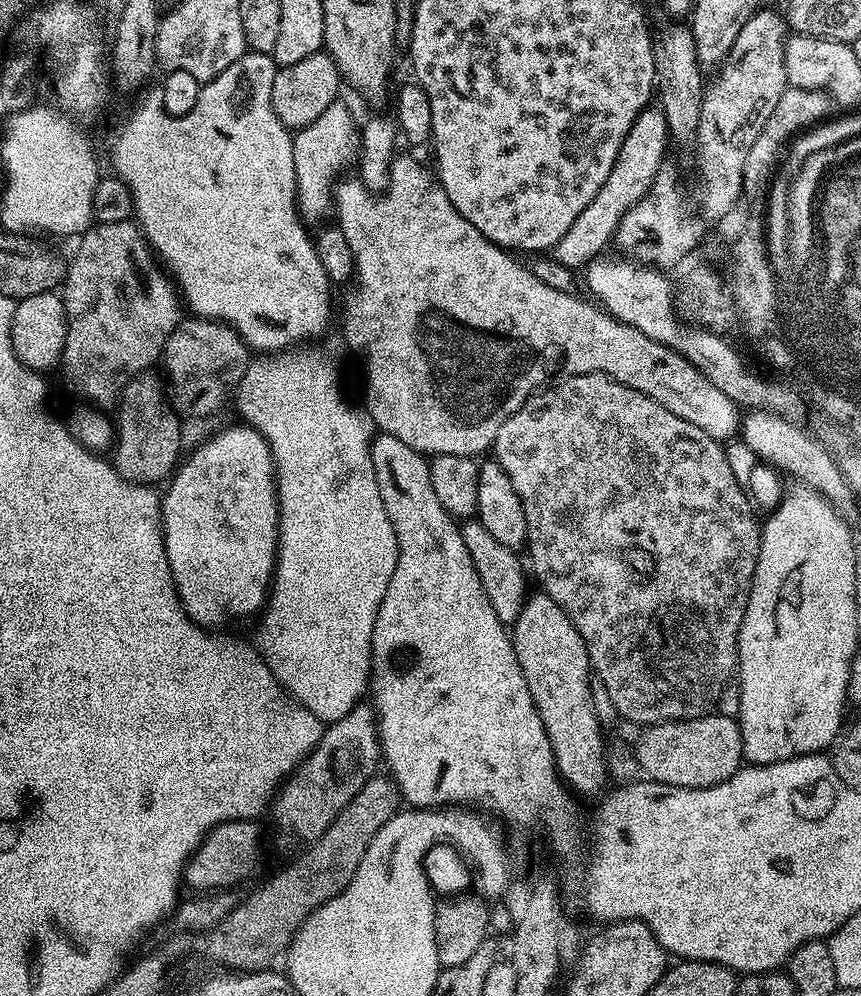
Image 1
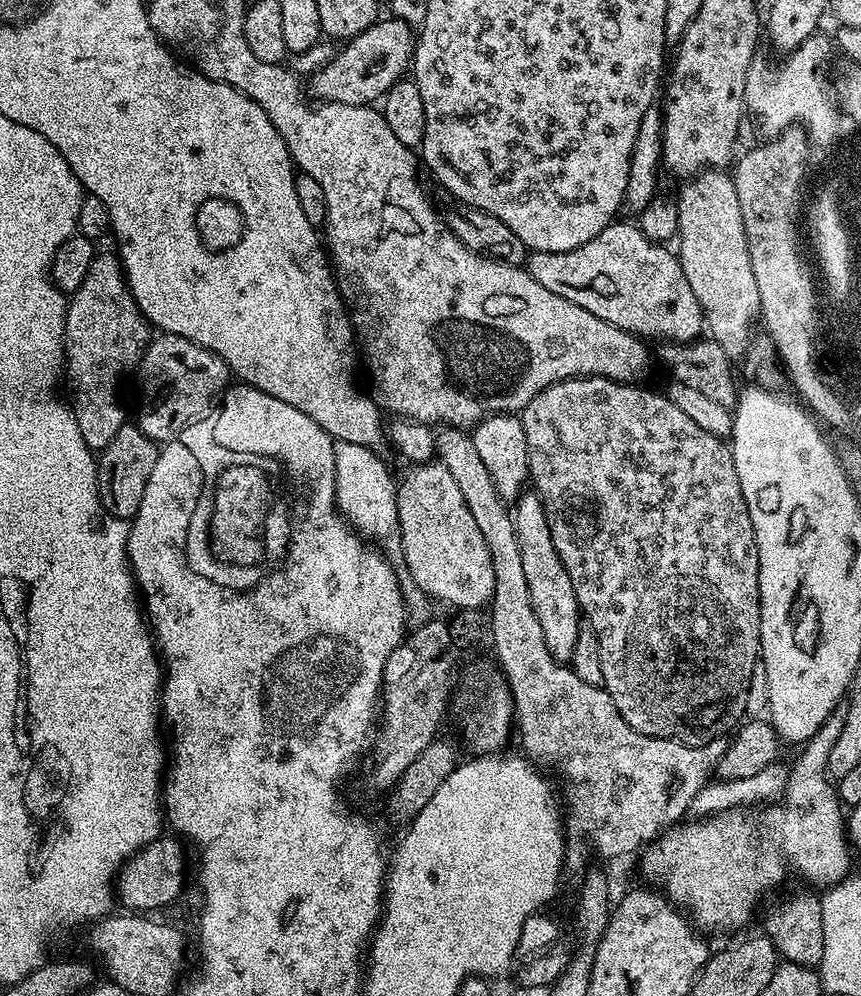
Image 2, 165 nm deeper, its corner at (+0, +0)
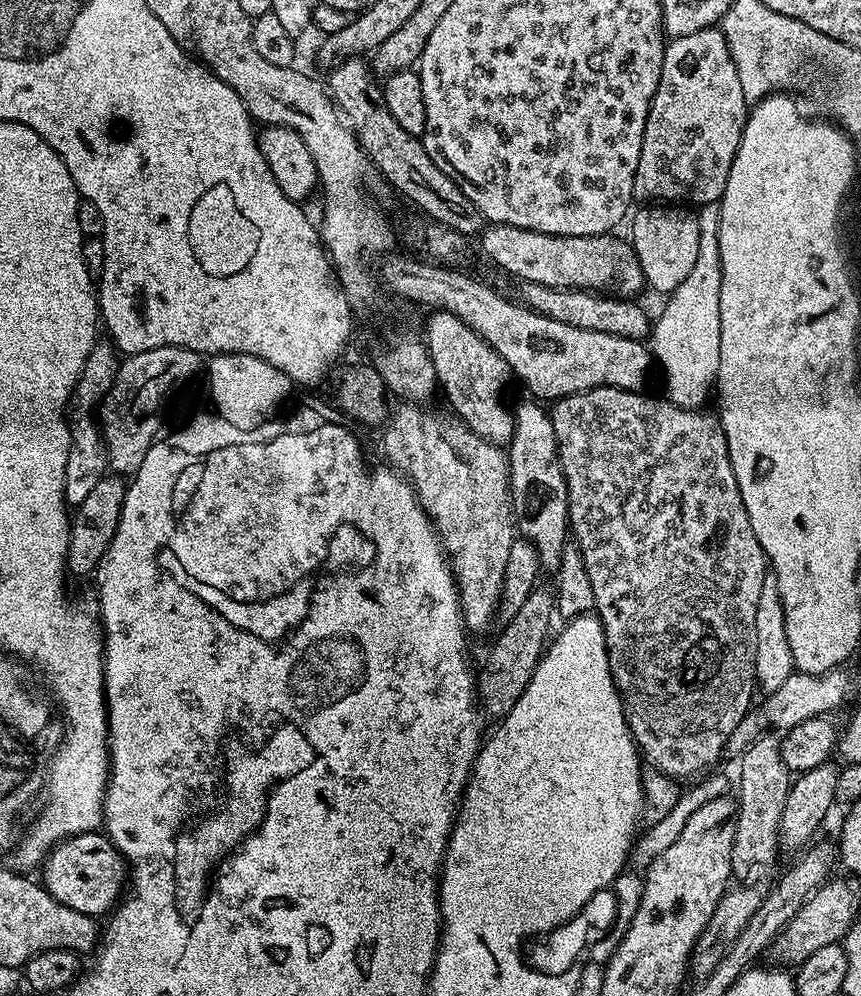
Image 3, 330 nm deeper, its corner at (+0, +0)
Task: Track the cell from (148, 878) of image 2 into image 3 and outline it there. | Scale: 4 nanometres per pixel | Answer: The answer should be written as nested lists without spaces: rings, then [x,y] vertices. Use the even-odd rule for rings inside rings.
[[[103,831],[83,832],[52,847],[42,865],[45,890],[62,906],[93,918],[104,918],[121,903],[126,888],[124,855],[112,845]]]

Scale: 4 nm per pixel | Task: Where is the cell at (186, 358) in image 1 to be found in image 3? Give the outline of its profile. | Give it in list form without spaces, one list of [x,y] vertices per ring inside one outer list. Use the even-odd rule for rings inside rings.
[[[158,346],[154,350],[128,356],[121,363],[112,389],[102,404],[105,412],[102,435],[108,451],[108,468],[115,475],[131,477],[138,466],[142,466],[146,450],[150,450],[150,446],[165,431],[163,428],[172,420],[171,400],[191,382],[192,375],[199,368],[201,371],[201,353],[186,350],[182,346]]]

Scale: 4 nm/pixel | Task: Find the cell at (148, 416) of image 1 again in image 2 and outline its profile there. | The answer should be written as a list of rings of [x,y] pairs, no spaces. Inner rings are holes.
[[[126,422],[110,438],[110,442],[99,453],[96,470],[96,484],[100,487],[100,500],[105,512],[111,516],[131,518],[136,515],[142,502],[142,494],[146,494],[146,482],[150,482],[150,473],[160,457],[157,441],[151,440],[135,423]]]

